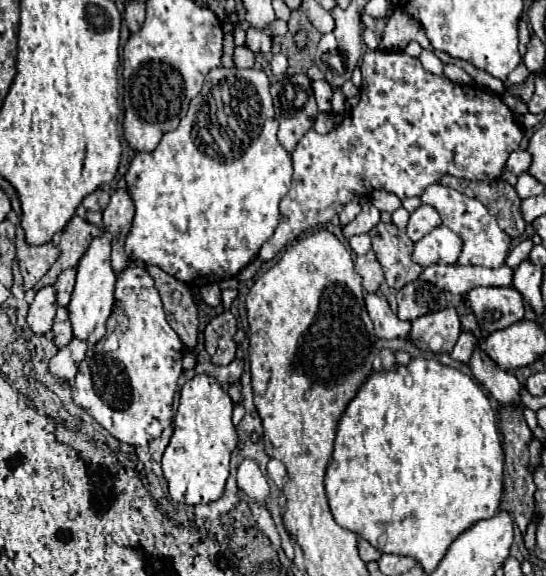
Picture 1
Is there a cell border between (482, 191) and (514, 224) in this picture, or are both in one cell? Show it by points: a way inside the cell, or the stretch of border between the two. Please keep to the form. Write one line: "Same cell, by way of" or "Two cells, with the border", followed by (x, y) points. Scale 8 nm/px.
Same cell, by way of (502, 202)

